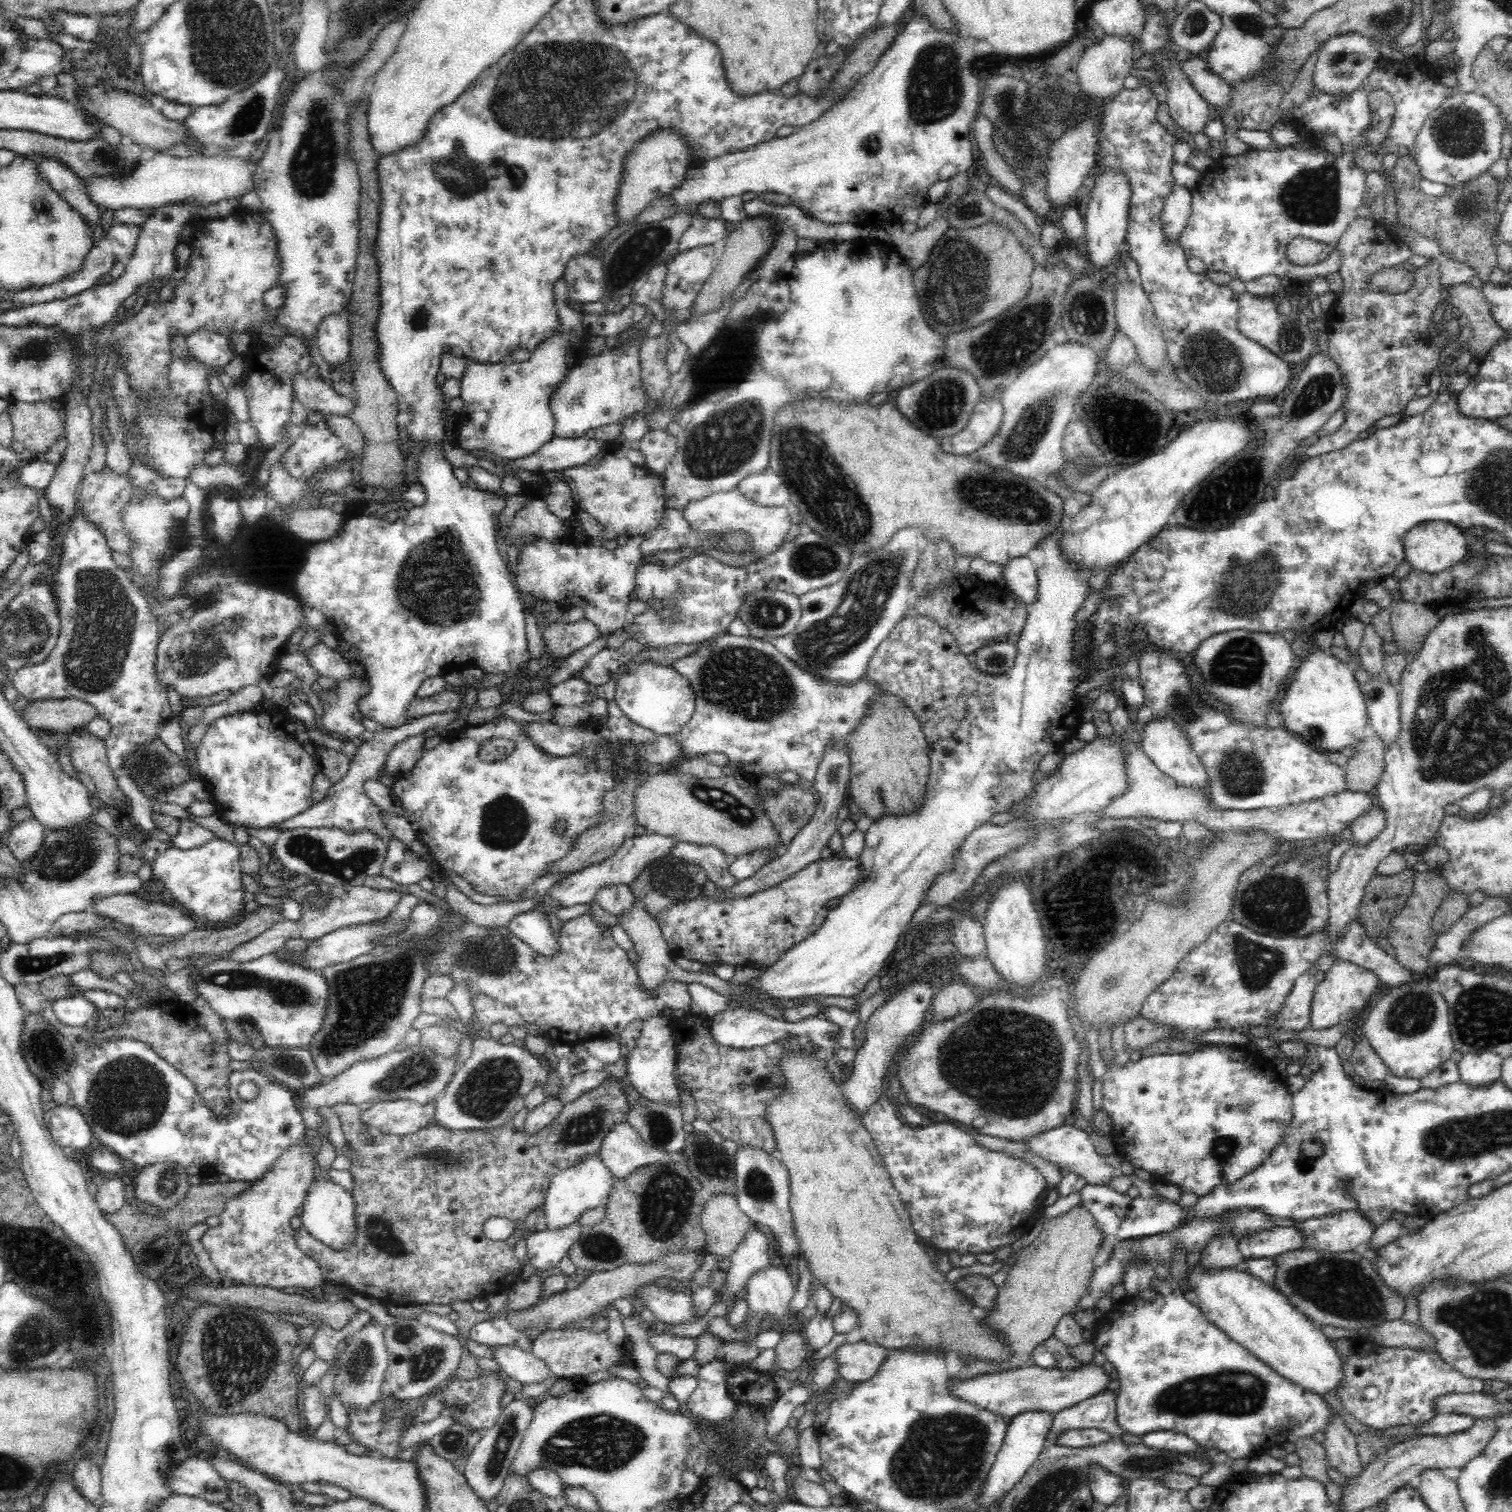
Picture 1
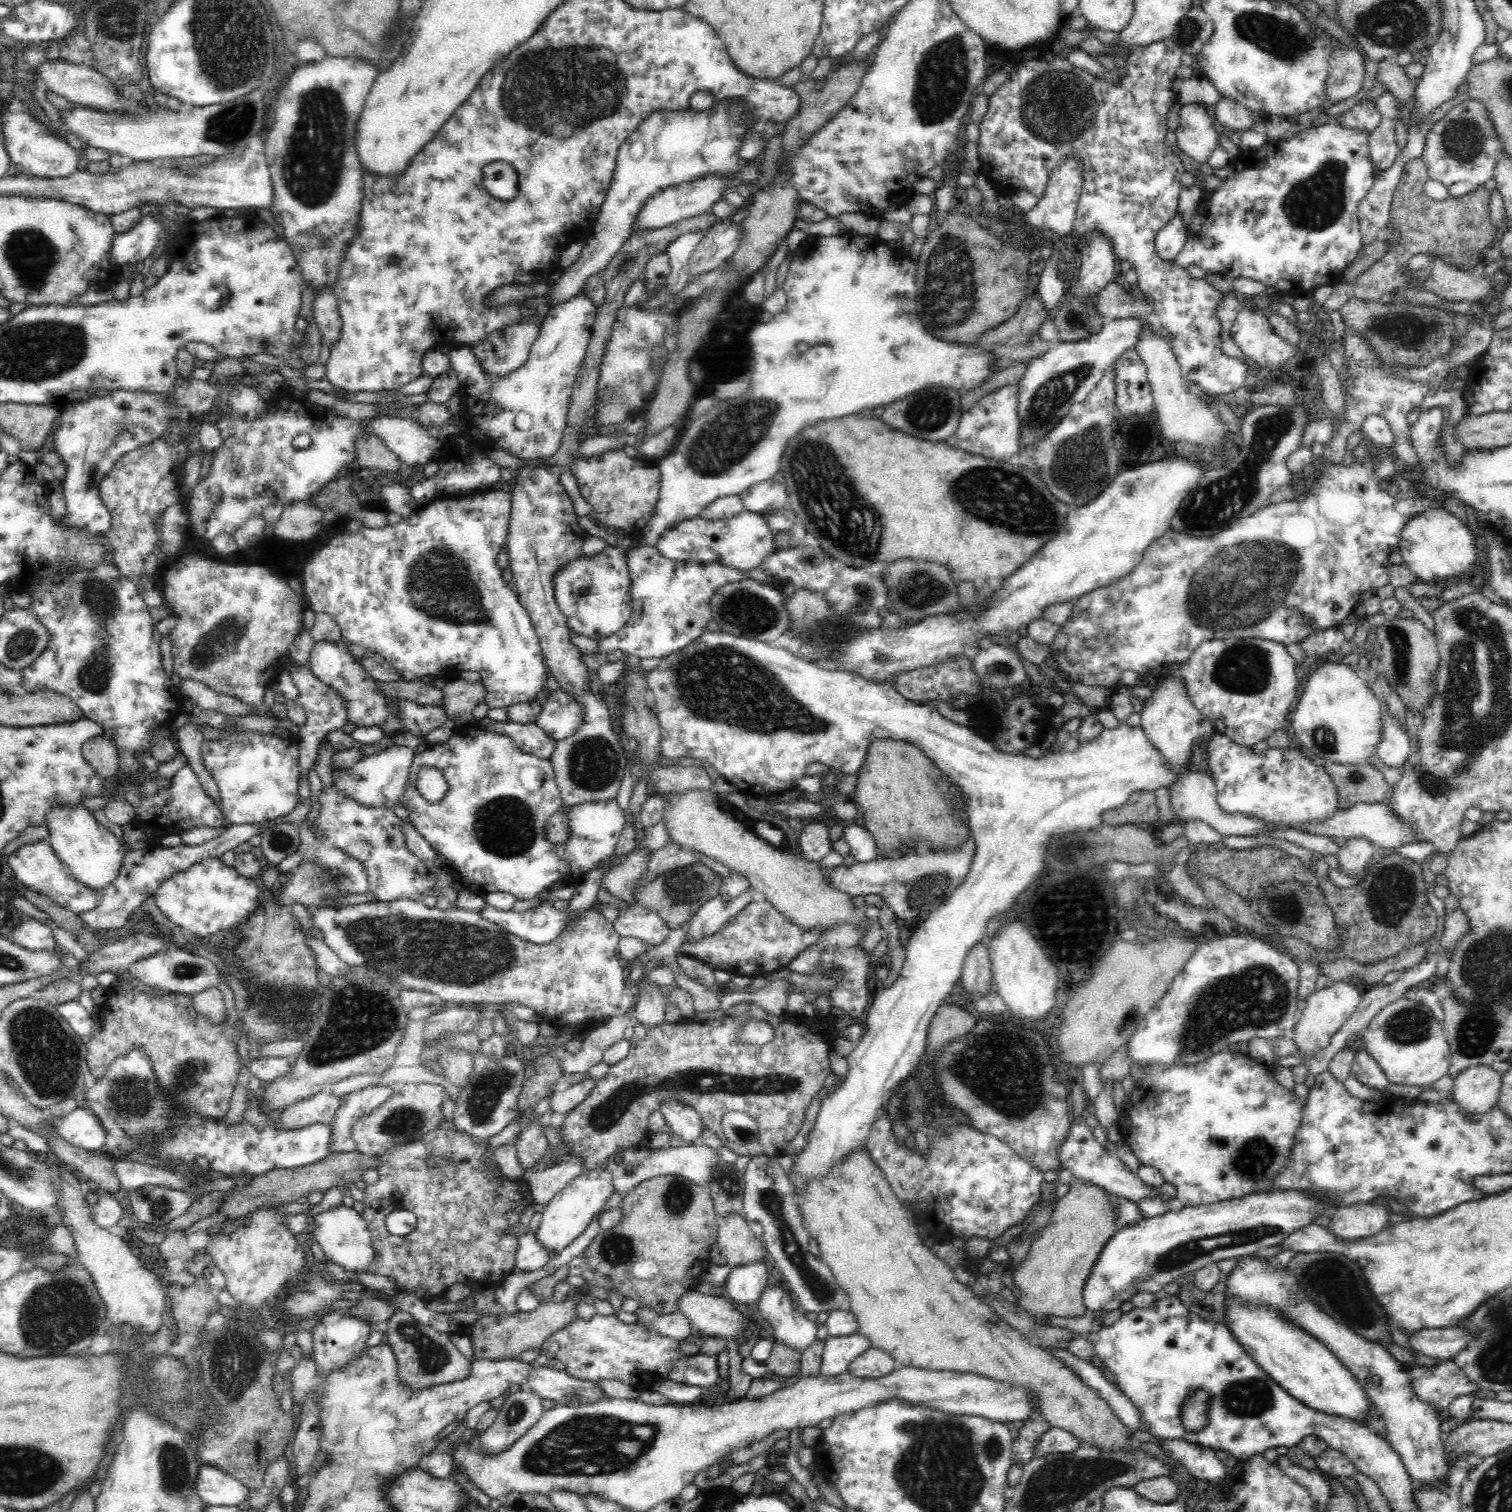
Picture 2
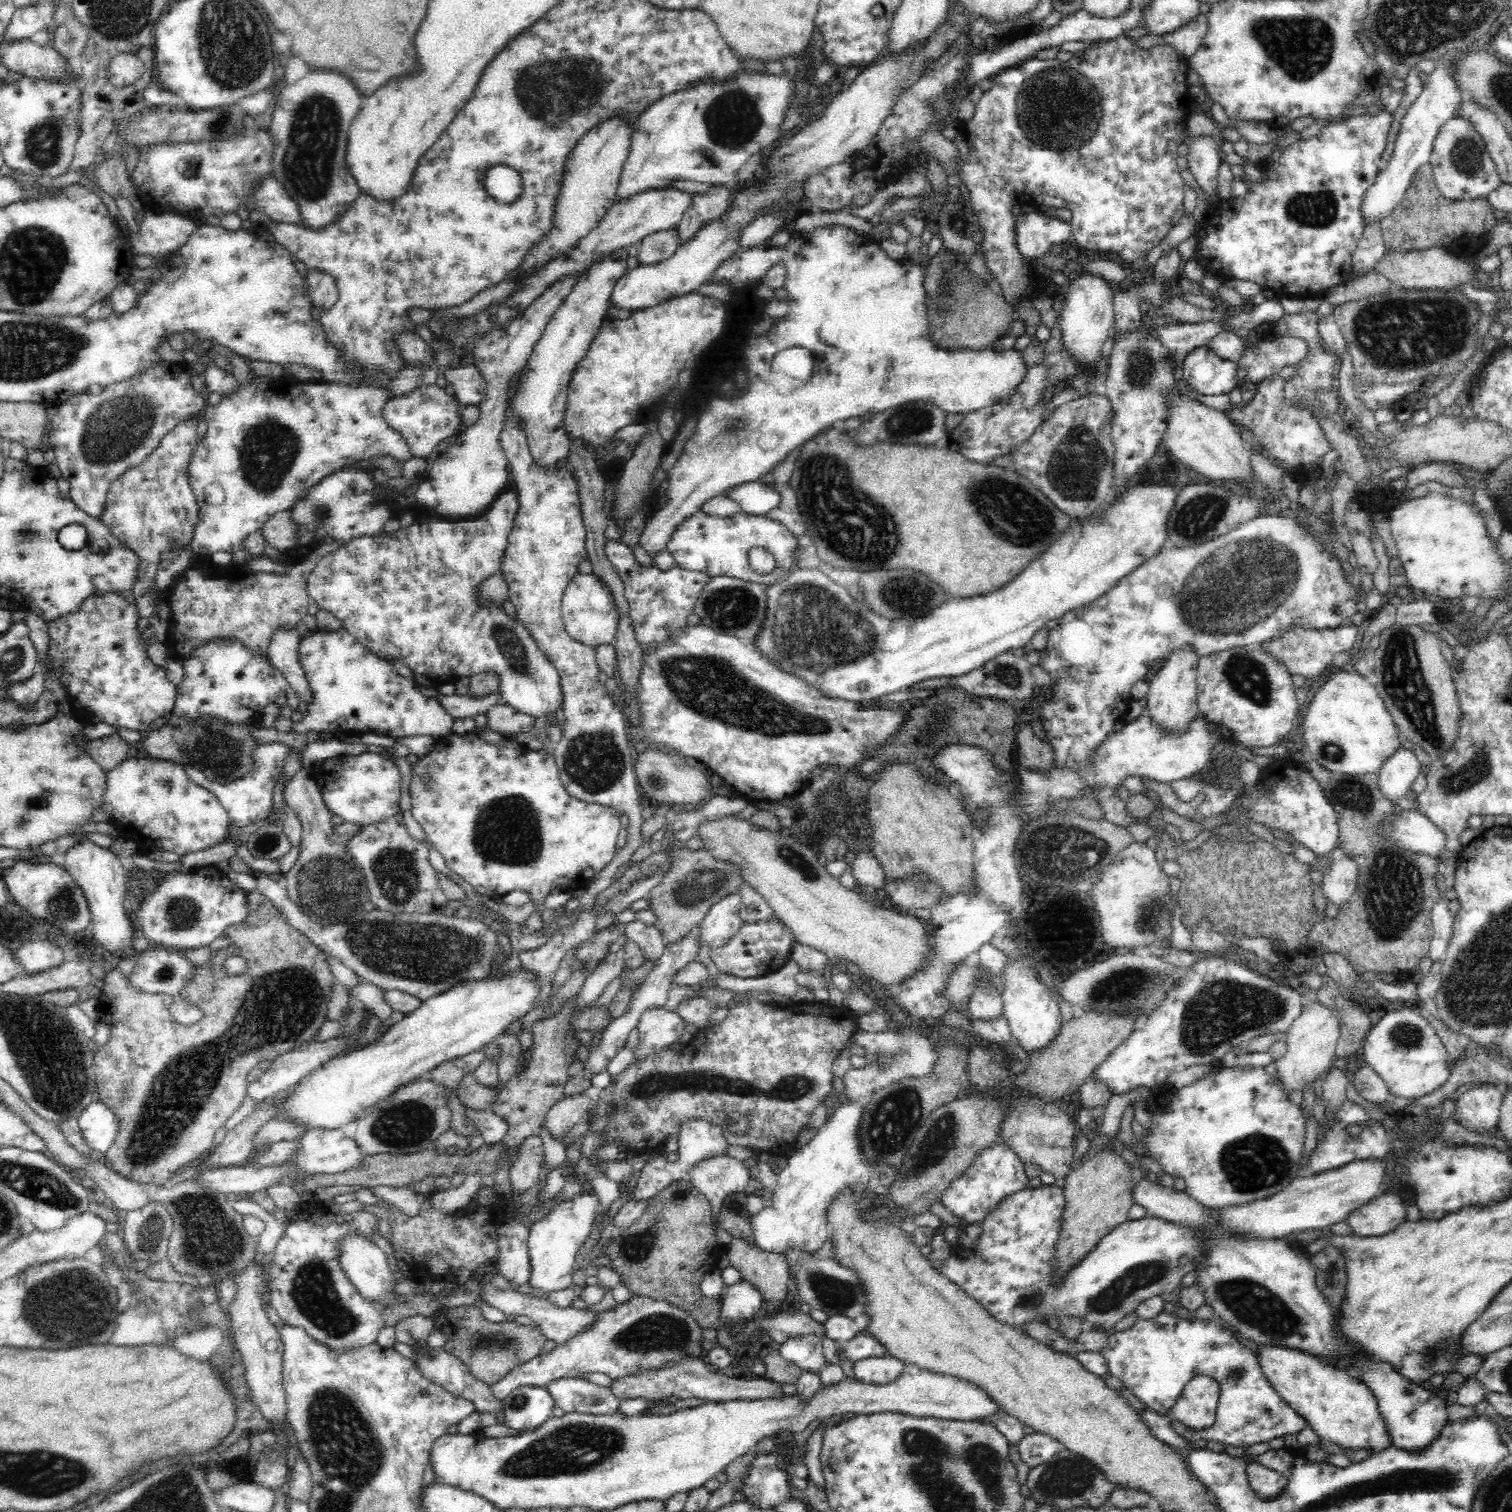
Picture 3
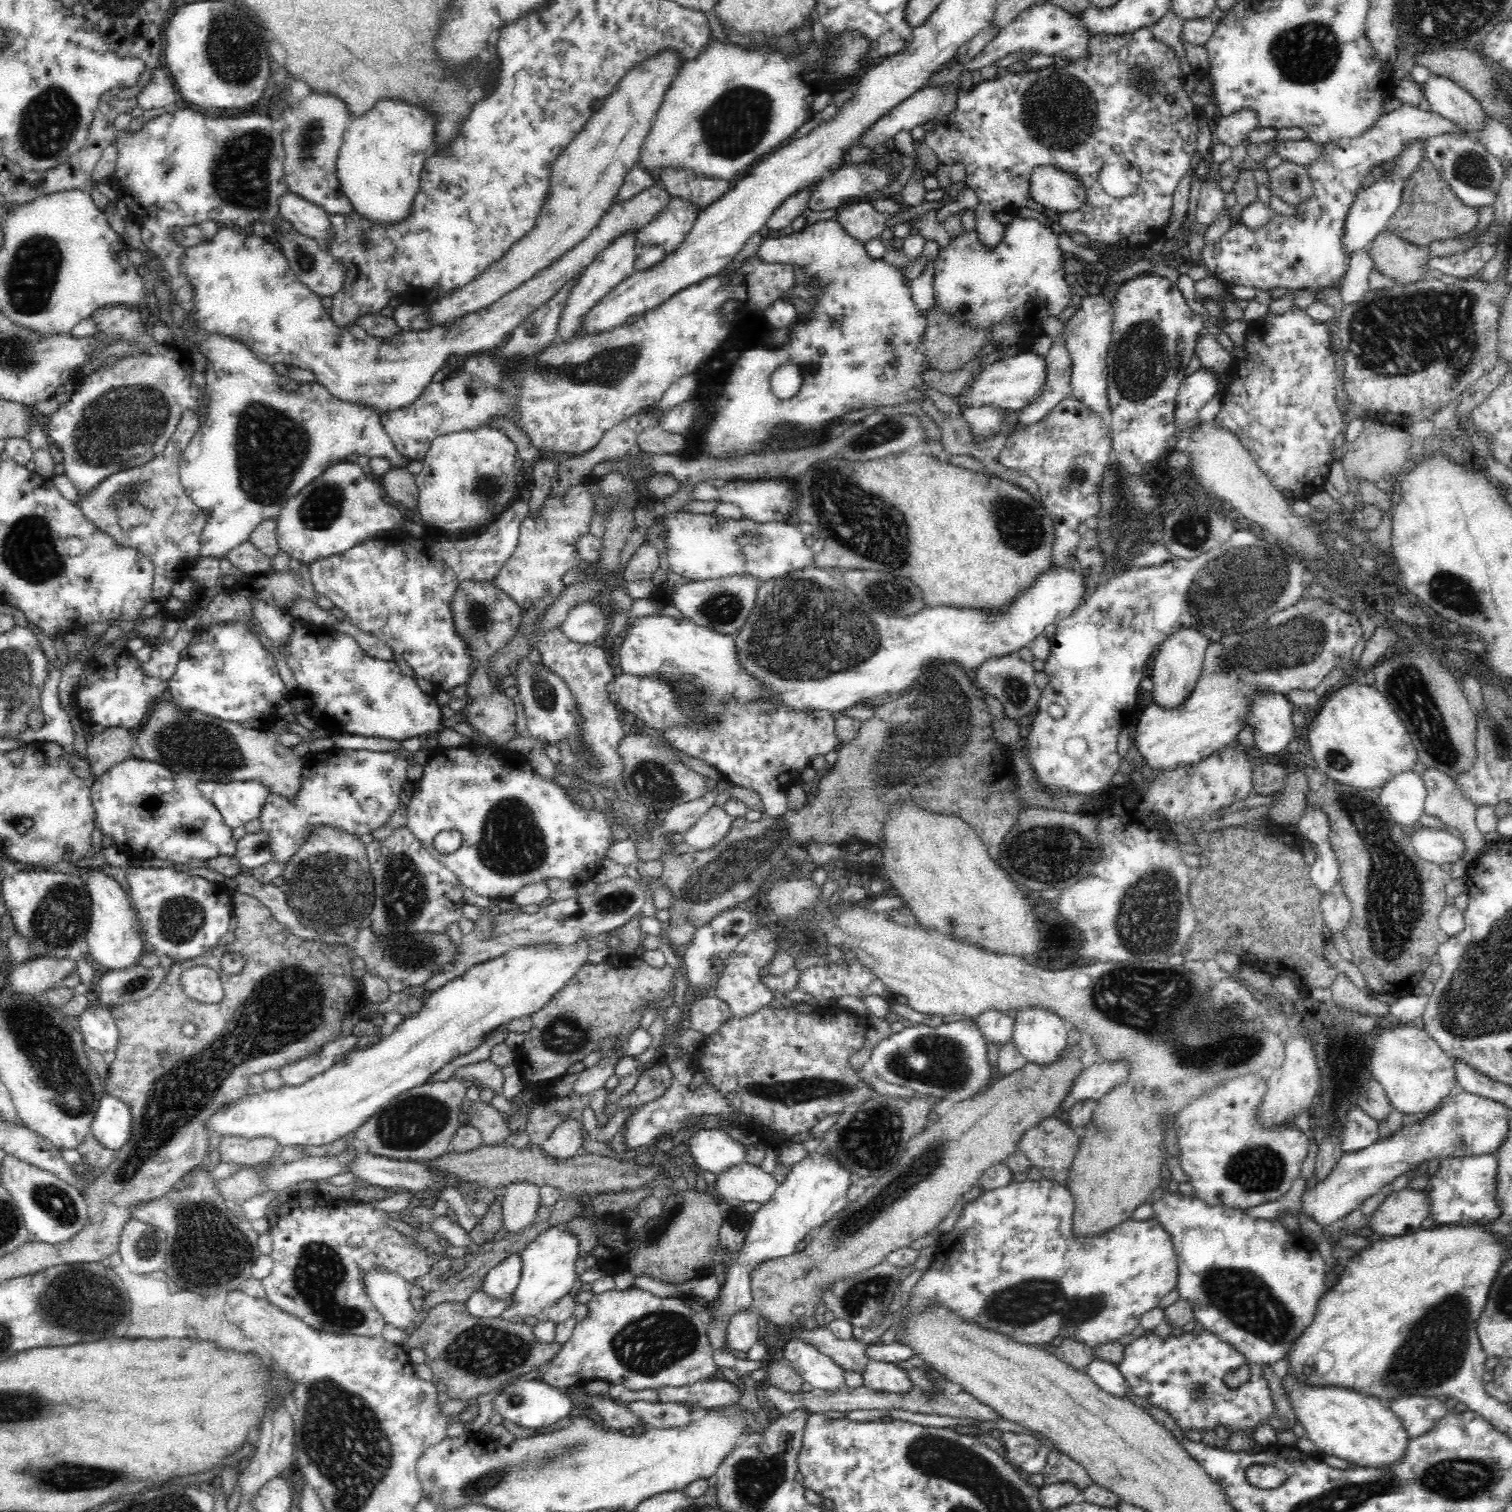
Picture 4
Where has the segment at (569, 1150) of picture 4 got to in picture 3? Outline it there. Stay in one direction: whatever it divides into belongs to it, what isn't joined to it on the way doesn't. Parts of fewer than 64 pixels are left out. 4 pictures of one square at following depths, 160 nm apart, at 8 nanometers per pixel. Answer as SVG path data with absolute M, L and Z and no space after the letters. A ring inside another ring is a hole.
M586 1094L563 1097L558 1104L554 1104L547 1113L545 1127L556 1142L563 1142L565 1136L586 1117L590 1111L590 1102Z

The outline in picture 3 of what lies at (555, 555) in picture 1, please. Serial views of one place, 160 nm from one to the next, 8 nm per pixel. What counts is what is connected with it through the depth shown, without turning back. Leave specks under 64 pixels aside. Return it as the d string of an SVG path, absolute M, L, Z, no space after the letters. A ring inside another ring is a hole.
M576 573L571 578L562 598L562 620L565 632L578 643L594 648L615 643L618 614L608 587L594 573Z

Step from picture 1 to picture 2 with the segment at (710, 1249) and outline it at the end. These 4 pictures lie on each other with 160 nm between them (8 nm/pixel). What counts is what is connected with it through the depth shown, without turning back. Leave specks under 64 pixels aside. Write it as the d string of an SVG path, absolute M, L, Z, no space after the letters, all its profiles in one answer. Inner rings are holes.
M732 1214L728 1218L718 1218L716 1222L718 1246L728 1269L760 1261L765 1265L766 1247L747 1227L744 1216Z

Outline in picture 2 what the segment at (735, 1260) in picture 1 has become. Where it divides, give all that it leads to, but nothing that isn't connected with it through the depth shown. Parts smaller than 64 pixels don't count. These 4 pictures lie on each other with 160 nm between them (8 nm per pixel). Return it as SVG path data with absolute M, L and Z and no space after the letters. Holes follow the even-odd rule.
M760 1261L751 1265L730 1268L725 1282L726 1296L734 1304L754 1304L760 1300L768 1285L768 1270Z

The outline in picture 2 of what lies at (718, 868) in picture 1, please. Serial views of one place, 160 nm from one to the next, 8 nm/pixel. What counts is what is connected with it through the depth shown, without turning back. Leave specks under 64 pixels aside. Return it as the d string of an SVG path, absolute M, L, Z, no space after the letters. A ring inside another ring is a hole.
M670 843L649 855L646 870L642 872L642 876L640 876L641 878L637 881L632 892L642 888L647 882L654 881L658 875L669 873L675 868L696 861L696 857L687 848L682 848L681 845L676 843Z

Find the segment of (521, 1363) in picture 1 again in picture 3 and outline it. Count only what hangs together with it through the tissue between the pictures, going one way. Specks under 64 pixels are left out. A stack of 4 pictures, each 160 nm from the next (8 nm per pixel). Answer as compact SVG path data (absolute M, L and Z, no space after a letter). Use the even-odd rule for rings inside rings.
M583 1377L553 1380L546 1387L555 1398L557 1411L594 1415L619 1411L619 1400L611 1389L598 1386Z

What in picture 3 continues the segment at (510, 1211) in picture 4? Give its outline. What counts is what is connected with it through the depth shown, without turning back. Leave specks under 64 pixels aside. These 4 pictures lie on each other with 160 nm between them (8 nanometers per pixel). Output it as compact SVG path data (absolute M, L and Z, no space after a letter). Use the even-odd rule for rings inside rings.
M538 1133L526 1138L520 1146L520 1156L509 1168L511 1196L514 1196L514 1200L536 1186L543 1153L543 1139Z

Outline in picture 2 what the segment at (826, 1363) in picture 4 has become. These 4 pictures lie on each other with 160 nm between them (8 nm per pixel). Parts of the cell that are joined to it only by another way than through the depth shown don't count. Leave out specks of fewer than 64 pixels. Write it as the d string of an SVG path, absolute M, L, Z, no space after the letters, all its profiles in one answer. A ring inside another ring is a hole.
M781 1283L779 1287L769 1286L762 1292L760 1300L758 1300L758 1313L762 1314L765 1320L770 1322L770 1326L774 1328L774 1338L777 1342L780 1342L790 1349L801 1354L816 1340L816 1323L810 1321L803 1312L798 1312L792 1308L790 1298L786 1293L788 1292L787 1287Z

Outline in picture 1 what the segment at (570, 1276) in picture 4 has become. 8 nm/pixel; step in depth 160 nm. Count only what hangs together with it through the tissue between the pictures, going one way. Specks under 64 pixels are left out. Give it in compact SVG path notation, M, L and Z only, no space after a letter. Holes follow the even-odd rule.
M597 1154L584 1158L578 1165L559 1170L549 1182L543 1205L545 1210L543 1222L546 1223L546 1230L564 1230L574 1224L578 1225L578 1220L584 1212L606 1204L606 1198L610 1194L614 1181L610 1169L606 1168Z

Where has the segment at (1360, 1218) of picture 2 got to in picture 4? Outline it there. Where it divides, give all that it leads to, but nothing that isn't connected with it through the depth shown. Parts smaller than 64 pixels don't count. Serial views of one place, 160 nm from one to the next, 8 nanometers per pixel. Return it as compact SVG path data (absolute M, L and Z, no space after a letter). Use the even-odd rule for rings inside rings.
M1406 1187L1387 1196L1368 1225L1388 1237L1414 1234L1430 1218L1431 1198L1425 1190Z

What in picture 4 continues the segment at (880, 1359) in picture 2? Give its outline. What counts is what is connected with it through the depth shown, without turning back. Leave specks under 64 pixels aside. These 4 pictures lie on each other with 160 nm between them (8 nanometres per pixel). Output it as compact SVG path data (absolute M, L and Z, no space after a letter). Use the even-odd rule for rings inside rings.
M870 1362L863 1371L863 1385L876 1392L908 1394L914 1388L901 1366L886 1362Z

